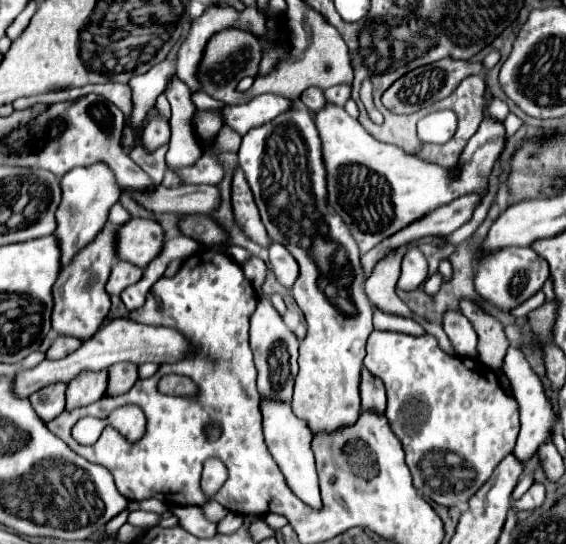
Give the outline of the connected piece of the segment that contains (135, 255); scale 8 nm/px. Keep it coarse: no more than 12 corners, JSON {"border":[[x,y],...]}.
{"border":[[159,222],[117,228],[117,260],[145,268],[163,246]]}

